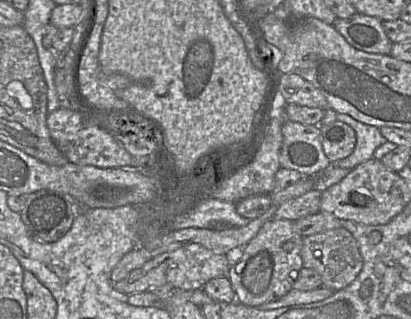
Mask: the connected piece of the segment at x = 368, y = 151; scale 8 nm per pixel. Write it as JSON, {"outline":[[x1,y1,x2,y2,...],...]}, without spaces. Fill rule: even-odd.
{"outline":[[337,113,337,120,348,124,356,133,356,146,348,157,338,160,333,165,352,170,359,164,370,160,375,150,387,140,378,127,364,124,347,114]]}

